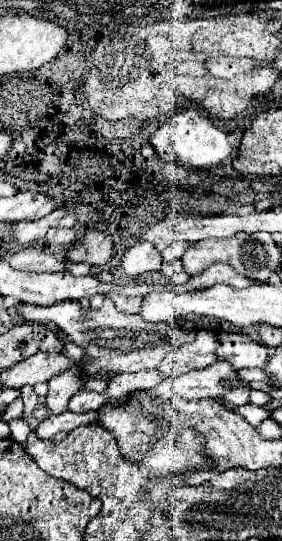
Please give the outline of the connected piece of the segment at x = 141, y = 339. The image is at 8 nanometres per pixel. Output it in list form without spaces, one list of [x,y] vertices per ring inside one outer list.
[[[112,298],[104,300],[104,306],[100,310],[88,310],[82,312],[78,302],[64,300],[54,306],[30,306],[22,304],[18,310],[26,316],[28,322],[36,324],[56,324],[76,346],[80,346],[86,356],[86,368],[84,372],[88,376],[116,376],[124,372],[142,372],[142,370],[152,370],[158,368],[160,362],[172,348],[182,348],[190,344],[190,340],[196,336],[200,330],[200,324],[196,320],[184,318],[176,320],[176,324],[148,324],[140,314],[126,314],[120,312],[114,306]]]

